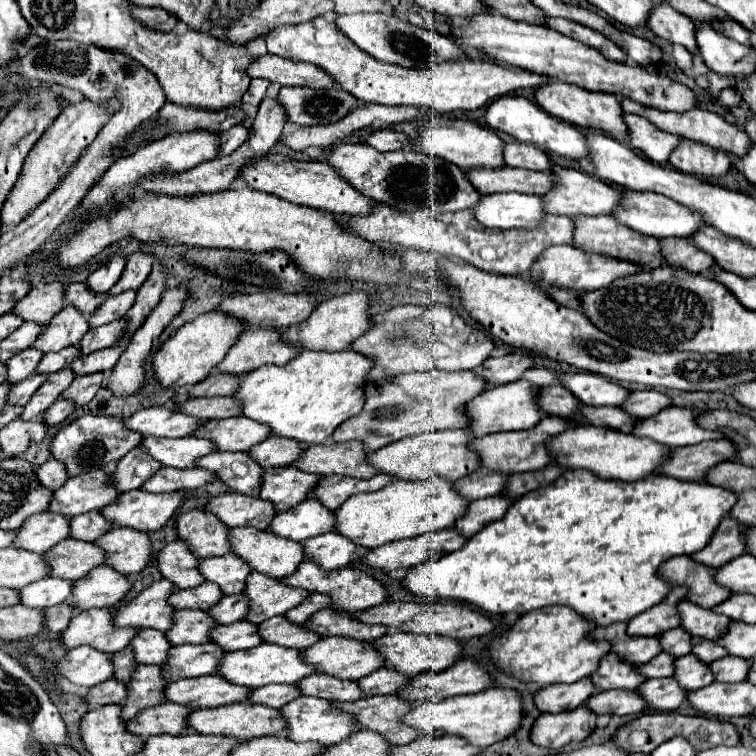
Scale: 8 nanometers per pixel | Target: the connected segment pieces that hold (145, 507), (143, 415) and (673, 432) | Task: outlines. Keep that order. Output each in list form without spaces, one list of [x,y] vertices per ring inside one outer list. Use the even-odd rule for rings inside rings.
[[[140,489],[120,493],[118,499],[100,509],[106,521],[136,531],[158,531],[176,513],[184,493],[146,493]]]
[[[148,407],[124,419],[124,425],[142,437],[184,437],[204,425],[200,419],[188,419],[188,415],[178,413],[180,411],[172,411],[172,407]]]
[[[666,407],[664,411],[656,413],[654,417],[640,419],[638,423],[634,423],[632,435],[652,439],[652,441],[666,445],[670,449],[724,437],[720,431],[702,429],[696,423],[696,413],[692,409],[684,409],[684,407],[682,409],[680,407]]]

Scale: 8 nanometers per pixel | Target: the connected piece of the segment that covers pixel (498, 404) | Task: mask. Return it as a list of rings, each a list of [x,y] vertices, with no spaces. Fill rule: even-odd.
[[[522,379],[482,391],[482,395],[468,401],[468,405],[464,405],[462,409],[462,413],[468,415],[466,429],[470,431],[474,439],[478,439],[478,437],[498,433],[498,431],[518,431],[518,429],[534,427],[542,415],[536,405],[536,393],[538,393],[538,387]]]

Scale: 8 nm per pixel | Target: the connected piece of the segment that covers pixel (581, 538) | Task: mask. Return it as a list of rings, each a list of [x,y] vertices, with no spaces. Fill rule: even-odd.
[[[564,471],[550,485],[516,499],[502,519],[488,523],[462,549],[438,561],[410,567],[402,587],[412,595],[432,601],[454,599],[470,603],[488,615],[524,615],[548,605],[566,605],[594,627],[608,627],[618,621],[630,621],[660,603],[670,591],[668,581],[656,573],[660,563],[704,549],[732,503],[736,503],[736,495],[730,491],[698,481],[678,481],[662,475],[648,475],[638,481],[602,481],[590,471]]]

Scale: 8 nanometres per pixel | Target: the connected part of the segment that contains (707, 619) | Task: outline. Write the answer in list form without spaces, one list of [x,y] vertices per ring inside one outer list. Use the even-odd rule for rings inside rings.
[[[680,601],[678,605],[678,615],[680,615],[680,627],[688,631],[690,635],[698,635],[704,639],[718,639],[724,635],[730,619],[724,615],[716,615],[710,609],[696,607],[690,601]]]

